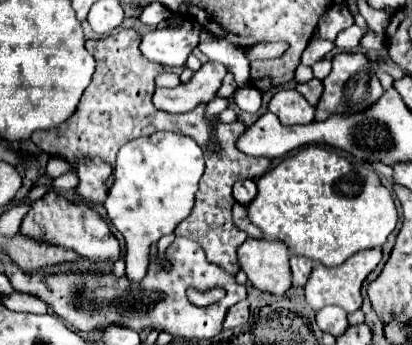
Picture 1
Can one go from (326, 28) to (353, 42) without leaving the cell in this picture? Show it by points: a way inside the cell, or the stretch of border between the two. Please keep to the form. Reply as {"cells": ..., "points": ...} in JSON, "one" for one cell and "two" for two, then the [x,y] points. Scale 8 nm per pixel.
{"cells":"two","points":[[333,41],[336,40],[338,34],[342,32],[342,30],[350,28],[350,26],[353,26],[355,23]]}

